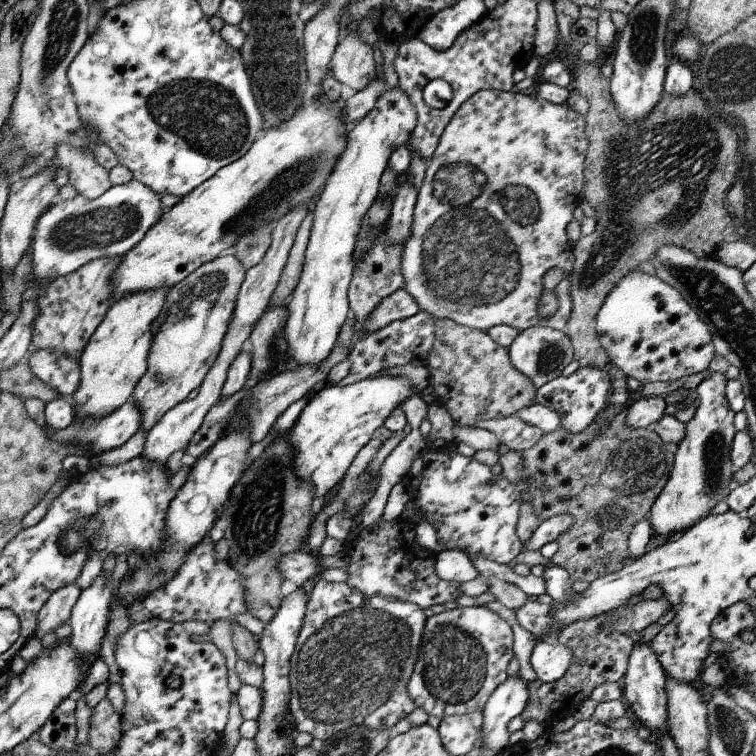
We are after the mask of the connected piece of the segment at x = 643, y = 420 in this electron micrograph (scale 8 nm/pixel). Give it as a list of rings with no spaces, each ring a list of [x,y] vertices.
[[[638,396],[629,403],[625,422],[631,428],[648,428],[649,424],[657,422],[665,415],[666,406],[663,397]]]

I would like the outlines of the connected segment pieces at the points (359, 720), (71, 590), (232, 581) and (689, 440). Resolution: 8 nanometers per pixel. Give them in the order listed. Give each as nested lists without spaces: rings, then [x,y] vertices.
[[[319,580],[314,589],[304,615],[303,625],[291,658],[291,671],[289,681],[291,684],[289,712],[293,716],[297,732],[308,732],[313,738],[326,742],[338,731],[346,731],[350,727],[363,725],[369,729],[388,731],[417,707],[414,700],[408,694],[407,684],[416,664],[419,646],[423,638],[423,631],[428,617],[418,605],[413,602],[398,600],[398,598],[384,598],[384,596],[373,596],[367,599],[361,592],[354,590],[345,582],[330,582]]]
[[[77,580],[58,589],[41,609],[35,636],[41,639],[44,634],[54,632],[58,625],[66,622],[70,618],[71,610],[81,591]]]
[[[203,538],[191,550],[189,557],[185,558],[176,576],[146,597],[140,607],[146,608],[153,617],[166,621],[204,621],[210,625],[217,620],[234,618],[248,612],[242,575],[228,566],[226,561],[218,559],[215,548],[210,544],[210,538]]]
[[[712,373],[694,391],[696,412],[687,422],[685,437],[673,448],[673,470],[662,492],[650,509],[648,520],[654,536],[673,538],[710,515],[710,510],[734,489],[731,444],[737,433],[734,428],[735,412],[725,397],[725,373]]]

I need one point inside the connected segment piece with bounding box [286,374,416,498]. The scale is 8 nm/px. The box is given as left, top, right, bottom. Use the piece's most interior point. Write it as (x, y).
(337, 422)

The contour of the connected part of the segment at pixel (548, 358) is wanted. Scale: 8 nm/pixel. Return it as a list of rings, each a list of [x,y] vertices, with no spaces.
[[[535,326],[521,331],[508,349],[510,360],[516,370],[527,376],[537,389],[559,377],[562,370],[574,359],[569,336],[563,331],[550,327]]]

